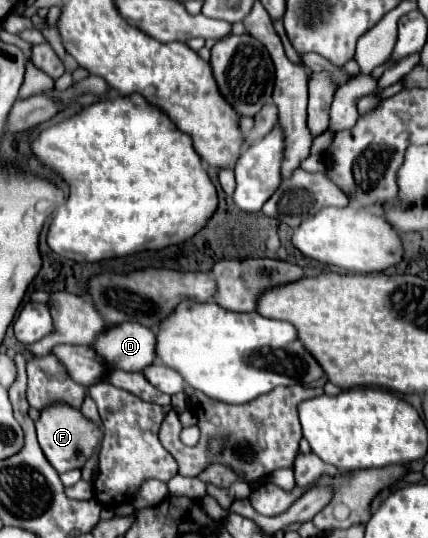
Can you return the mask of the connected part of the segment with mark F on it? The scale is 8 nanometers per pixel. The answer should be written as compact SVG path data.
M53 404L45 408L41 412L41 418L35 422L35 428L37 428L39 446L45 458L59 474L73 470L73 468L83 468L83 464L91 458L91 454L103 440L103 432L91 420L87 420L81 414L81 410L75 410L67 404Z

